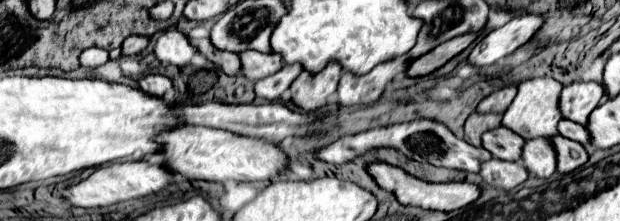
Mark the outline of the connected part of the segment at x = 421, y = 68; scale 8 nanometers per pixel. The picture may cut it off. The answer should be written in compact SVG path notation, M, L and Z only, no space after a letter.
M482 30L476 32L476 34L472 32L472 34L456 36L456 38L448 40L448 42L444 42L444 44L436 46L434 50L430 50L428 54L420 56L418 60L414 60L414 62L410 64L408 76L426 76L426 74L438 70L438 68L444 66L448 60L452 60L454 56L458 56L460 52L464 52L480 34L482 34Z

